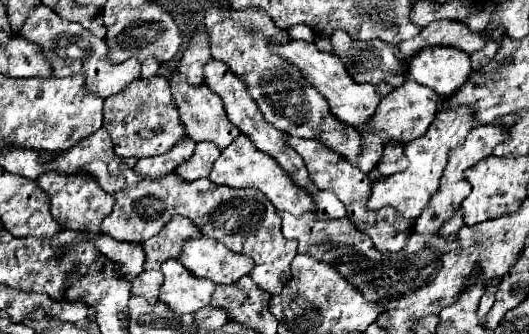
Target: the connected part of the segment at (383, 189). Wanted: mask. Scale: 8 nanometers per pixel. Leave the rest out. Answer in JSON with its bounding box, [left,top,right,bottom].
[368,106,476,220]

